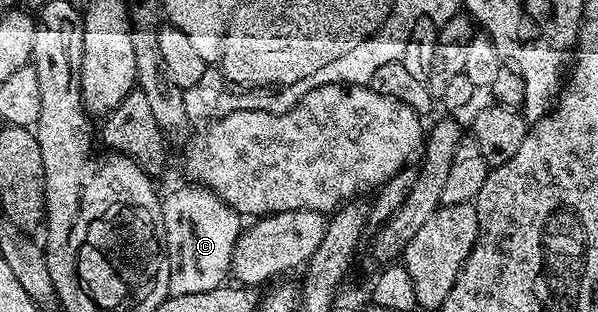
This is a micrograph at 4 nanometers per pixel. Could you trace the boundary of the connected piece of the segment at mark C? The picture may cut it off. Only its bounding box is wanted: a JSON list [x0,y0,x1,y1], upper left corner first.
[163,184,242,293]

